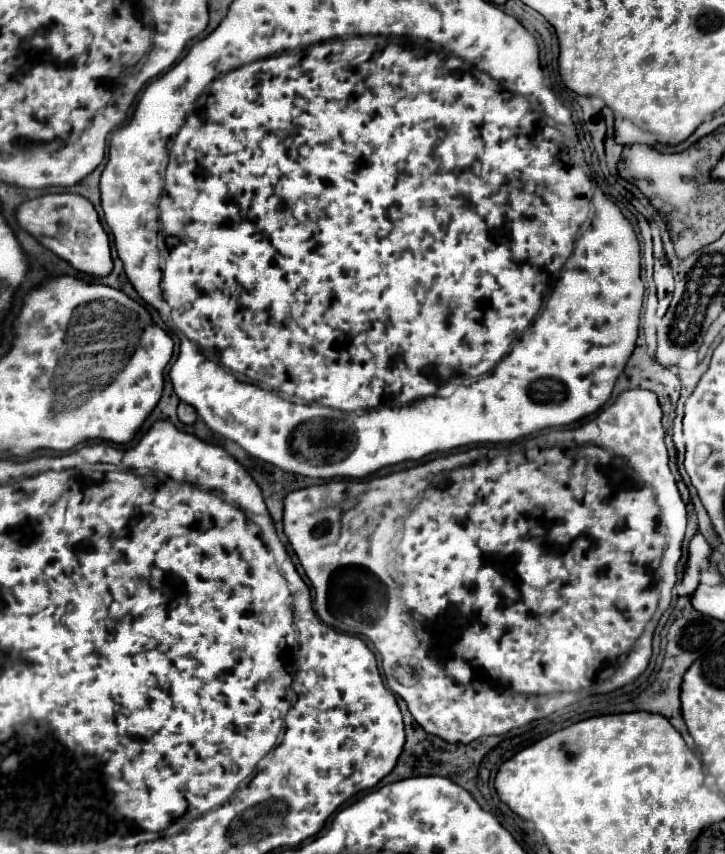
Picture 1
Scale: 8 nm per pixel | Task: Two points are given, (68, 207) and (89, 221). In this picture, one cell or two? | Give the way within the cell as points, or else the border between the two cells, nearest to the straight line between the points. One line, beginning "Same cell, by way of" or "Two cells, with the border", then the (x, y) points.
Same cell, by way of (75, 218)

